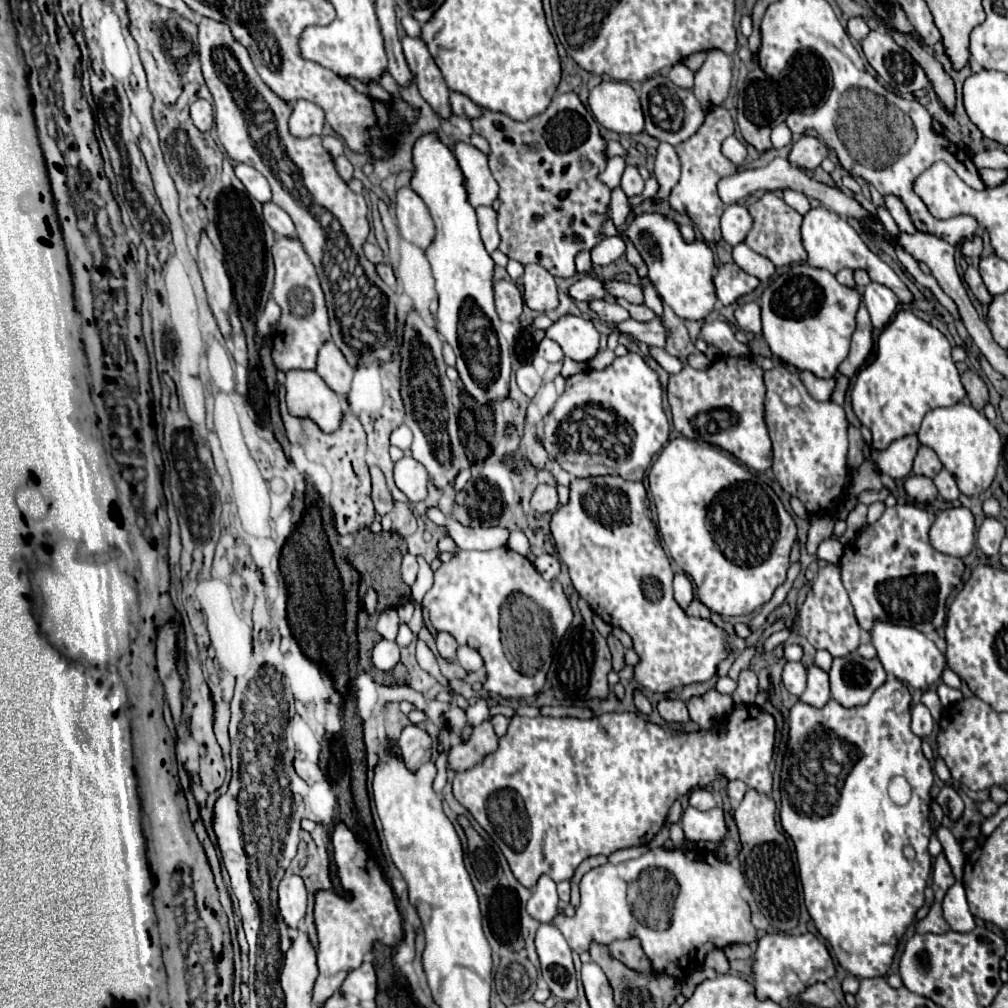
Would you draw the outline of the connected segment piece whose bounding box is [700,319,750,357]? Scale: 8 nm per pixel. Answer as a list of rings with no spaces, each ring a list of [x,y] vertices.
[[[716,319],[716,321],[706,323],[706,325],[700,329],[700,337],[702,337],[706,343],[718,347],[722,353],[726,353],[726,355],[730,355],[730,357],[748,357],[748,355],[750,355],[748,345],[736,341],[734,331],[732,331],[732,327],[730,327],[726,321],[718,321],[718,319]]]

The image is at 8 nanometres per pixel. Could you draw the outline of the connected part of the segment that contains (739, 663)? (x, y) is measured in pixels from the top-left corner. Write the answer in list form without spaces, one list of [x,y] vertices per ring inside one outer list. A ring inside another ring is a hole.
[[[754,646],[747,647],[744,650],[744,652],[738,655],[734,660],[728,672],[728,676],[733,680],[737,681],[740,675],[740,672],[744,669],[749,668],[750,660],[754,657],[755,653],[756,653],[756,649]]]

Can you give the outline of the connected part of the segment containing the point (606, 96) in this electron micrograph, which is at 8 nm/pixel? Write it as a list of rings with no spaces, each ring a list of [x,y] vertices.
[[[602,81],[588,95],[588,107],[596,121],[614,133],[640,133],[644,115],[636,91],[622,81]]]

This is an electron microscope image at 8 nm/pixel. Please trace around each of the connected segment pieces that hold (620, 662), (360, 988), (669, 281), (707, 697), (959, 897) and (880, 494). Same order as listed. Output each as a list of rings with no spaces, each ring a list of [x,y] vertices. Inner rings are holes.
[[[608,635],[608,647],[612,653],[612,667],[614,667],[614,671],[620,671],[626,665],[624,663],[624,647],[614,635]]]
[[[366,959],[358,969],[354,969],[342,983],[342,995],[354,995],[360,1001],[372,1001],[376,997],[376,973],[372,961]]]
[[[644,213],[634,217],[628,223],[628,237],[632,239],[634,247],[642,255],[646,267],[648,267],[648,277],[654,283],[656,291],[660,293],[662,301],[672,307],[672,311],[690,321],[700,321],[706,315],[714,311],[714,305],[718,301],[712,273],[714,273],[714,255],[708,243],[696,241],[696,243],[686,243],[680,235],[680,229],[666,217],[656,215],[656,213]],[[670,285],[674,285],[672,299],[674,303],[670,305]]]
[[[710,689],[698,697],[690,697],[688,701],[690,719],[694,719],[702,729],[712,727],[714,719],[722,721],[730,711],[730,707],[732,707],[732,697],[722,695],[716,689]]]
[[[956,881],[950,889],[948,889],[948,895],[944,897],[944,919],[948,921],[950,929],[952,931],[958,931],[958,933],[968,933],[976,927],[974,923],[974,917],[968,909],[968,903],[966,903],[966,893],[964,893],[964,885],[960,881]]]
[[[882,487],[880,491],[862,491],[862,493],[858,495],[858,501],[864,503],[864,505],[870,505],[870,503],[874,503],[874,501],[884,501],[888,495],[890,495],[890,491],[888,491],[886,487]]]

